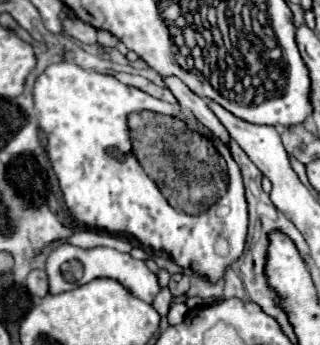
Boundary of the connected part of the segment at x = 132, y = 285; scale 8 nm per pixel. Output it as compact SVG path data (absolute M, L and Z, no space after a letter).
M60 246L56 248L46 260L46 274L50 294L60 294L66 290L74 290L94 278L114 278L122 282L130 294L138 296L144 302L152 302L160 292L160 284L156 274L152 274L144 260L136 260L130 254L116 252L112 248L92 248L92 250L78 250L76 246Z

